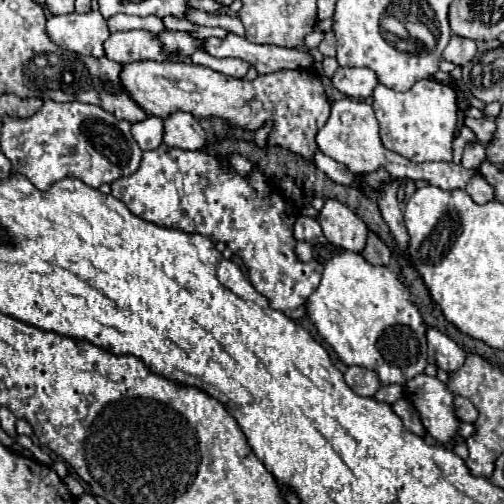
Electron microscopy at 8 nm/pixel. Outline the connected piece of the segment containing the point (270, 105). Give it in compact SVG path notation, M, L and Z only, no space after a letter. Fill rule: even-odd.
M132 62L130 66L122 68L122 84L134 98L134 102L146 110L148 114L154 114L158 118L168 118L174 112L190 112L194 118L222 118L232 126L256 132L260 130L268 120L272 120L272 130L266 138L270 146L280 146L290 150L292 154L302 156L304 160L312 160L318 152L316 146L316 134L318 130L328 122L330 116L330 102L326 98L322 80L314 70L276 70L270 74L262 74L256 80L246 78L232 78L226 74L220 74L216 70L210 70L206 66L198 66L188 62Z

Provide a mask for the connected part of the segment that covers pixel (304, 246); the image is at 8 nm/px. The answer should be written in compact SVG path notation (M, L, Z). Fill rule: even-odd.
M298 242L296 244L296 254L298 254L298 258L302 262L312 260L312 256L314 256L314 244L310 244L310 242Z

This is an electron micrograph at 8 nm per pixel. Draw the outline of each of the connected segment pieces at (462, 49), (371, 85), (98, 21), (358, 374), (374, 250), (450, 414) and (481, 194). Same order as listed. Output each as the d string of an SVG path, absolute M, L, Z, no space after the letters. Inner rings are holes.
M452 36L446 50L444 50L444 58L454 62L456 66L464 66L474 56L476 56L476 42L462 38L462 36Z
M338 68L332 82L348 98L364 100L378 86L378 76L370 68Z
M100 12L50 16L46 22L46 34L60 48L96 58L104 56L102 42L110 36L106 20Z
M350 366L344 372L344 380L358 396L374 396L380 388L380 380L378 380L376 372L360 368L360 366Z
M368 232L366 246L364 246L364 250L360 254L366 258L366 262L370 262L374 266L388 266L390 264L390 258L392 258L392 250L374 232Z
M418 374L404 382L404 396L414 404L418 416L430 436L446 444L458 434L458 418L454 418L454 396L438 378Z
M472 178L468 184L466 184L466 192L472 196L472 200L476 204L486 204L486 202L492 202L496 200L494 198L494 188L484 180L484 178Z

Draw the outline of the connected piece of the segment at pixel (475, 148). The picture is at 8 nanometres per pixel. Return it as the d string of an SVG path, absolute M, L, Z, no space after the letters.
M468 144L464 150L462 166L466 168L478 168L486 160L486 150L482 144Z

